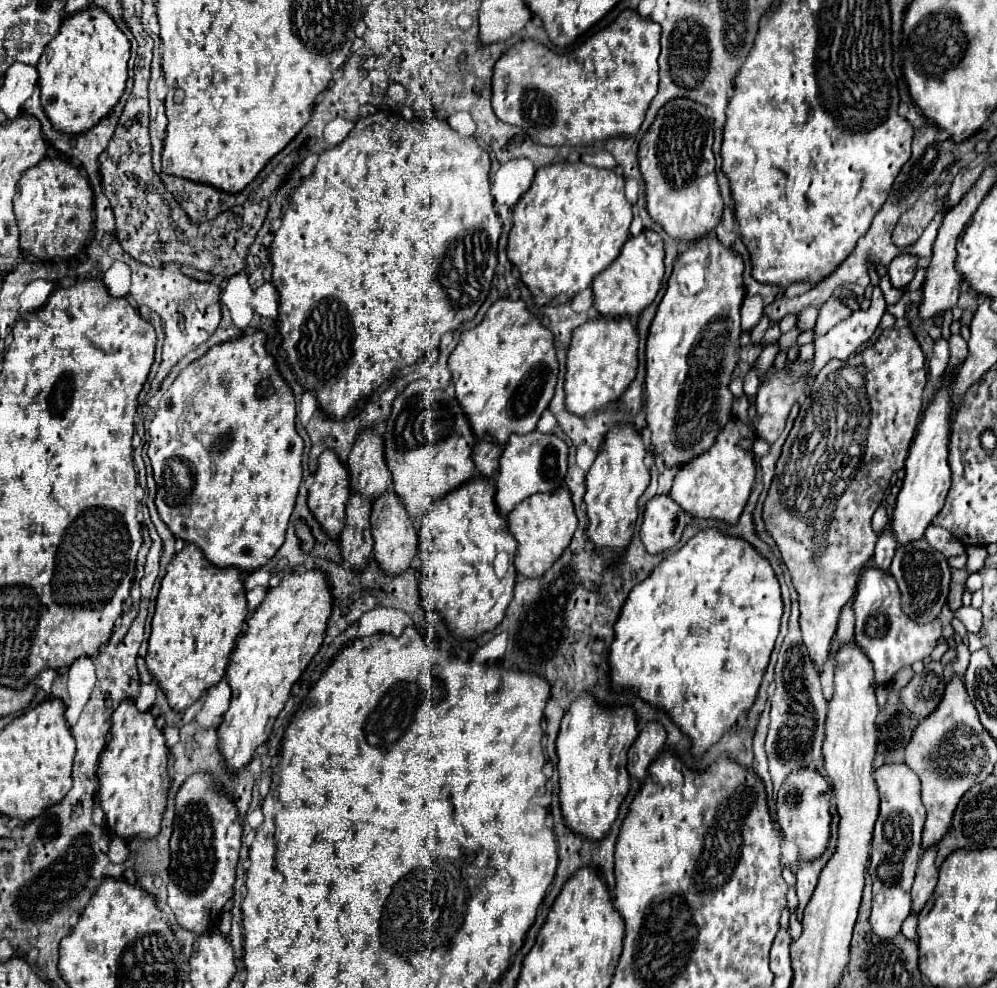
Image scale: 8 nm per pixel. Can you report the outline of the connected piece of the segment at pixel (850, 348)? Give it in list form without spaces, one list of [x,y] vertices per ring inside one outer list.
[[[874,287],[870,307],[852,311],[848,319],[832,327],[822,339],[814,341],[814,357],[812,367],[808,371],[808,385],[814,383],[816,373],[832,359],[848,359],[854,351],[858,351],[876,331],[882,315],[886,311],[886,301],[880,287]]]

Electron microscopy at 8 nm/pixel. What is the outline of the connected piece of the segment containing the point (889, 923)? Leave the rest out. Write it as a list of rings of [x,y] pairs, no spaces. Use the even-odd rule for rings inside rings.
[[[906,763],[882,765],[874,771],[874,777],[880,791],[880,815],[874,827],[870,853],[870,877],[874,883],[870,925],[880,939],[892,939],[900,933],[904,919],[910,915],[910,887],[922,857],[920,835],[926,821],[926,809],[920,801],[920,779]]]

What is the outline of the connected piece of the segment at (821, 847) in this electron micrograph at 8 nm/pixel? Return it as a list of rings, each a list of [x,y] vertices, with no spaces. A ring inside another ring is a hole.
[[[800,769],[796,773],[790,773],[778,791],[776,819],[782,827],[784,837],[798,847],[800,859],[816,859],[826,851],[826,843],[830,839],[830,821],[832,821],[830,797],[832,797],[832,787],[828,785],[826,777],[816,769]]]

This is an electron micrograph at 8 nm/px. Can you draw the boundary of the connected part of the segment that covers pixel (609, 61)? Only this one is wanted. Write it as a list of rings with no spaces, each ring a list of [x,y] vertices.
[[[630,9],[622,11],[610,27],[562,55],[524,39],[496,63],[492,107],[500,121],[522,127],[540,145],[588,145],[608,137],[632,137],[658,93],[658,55],[660,27]]]

